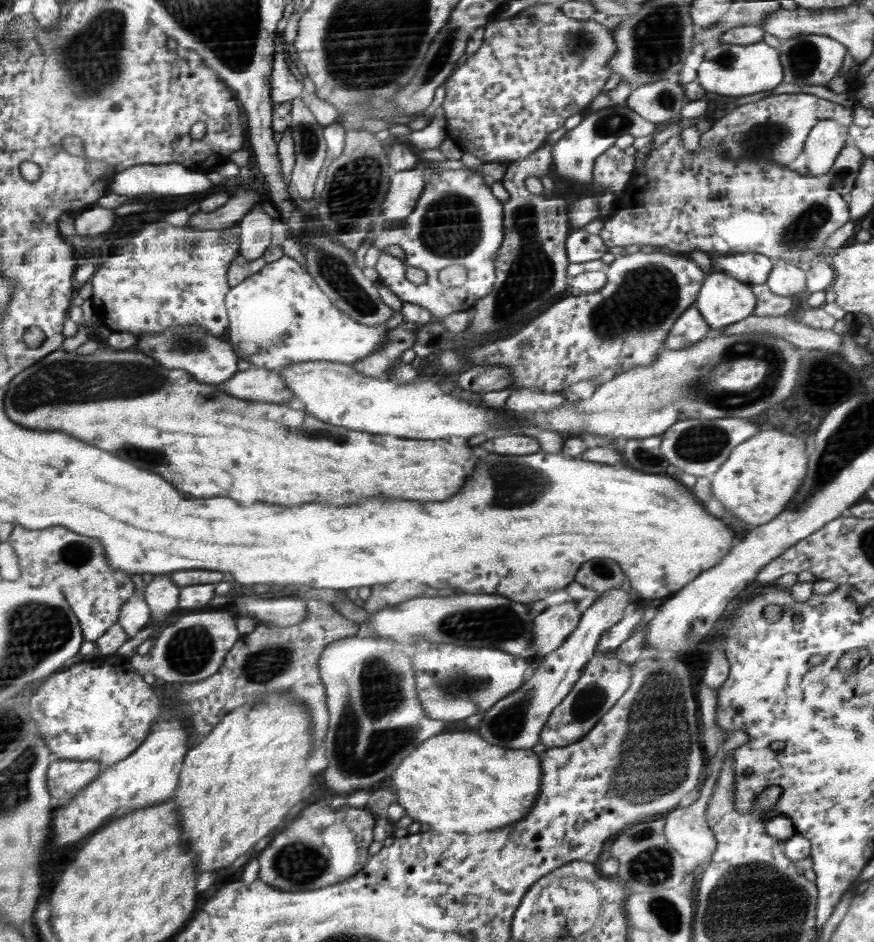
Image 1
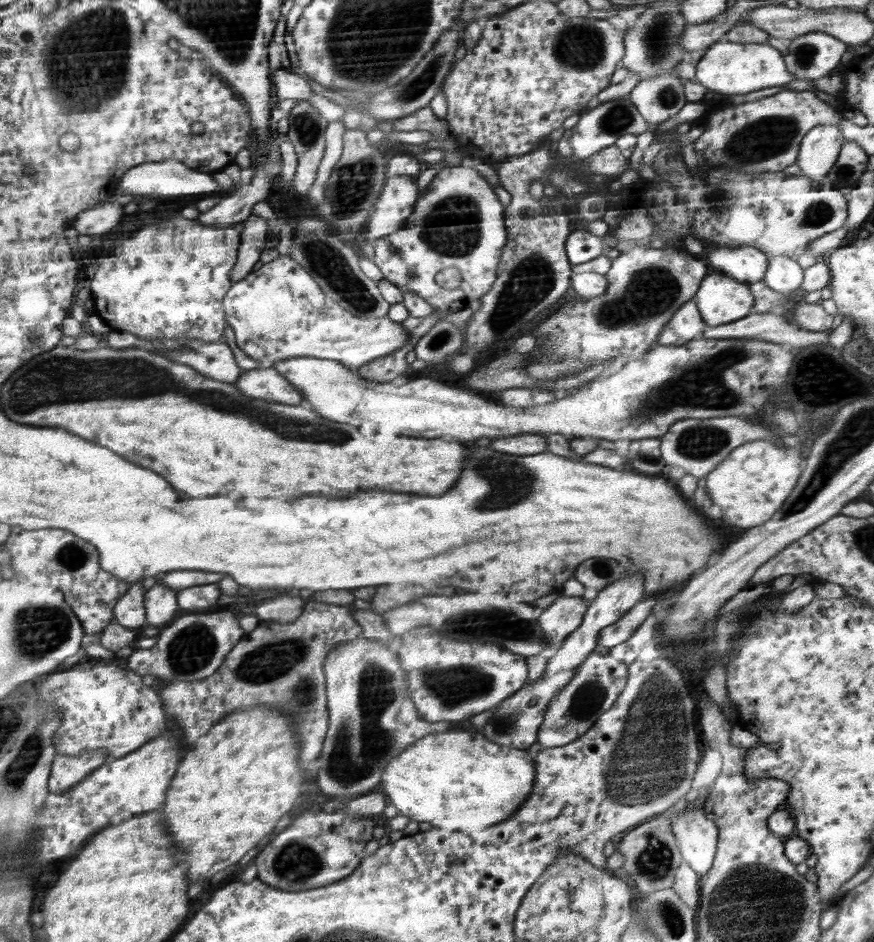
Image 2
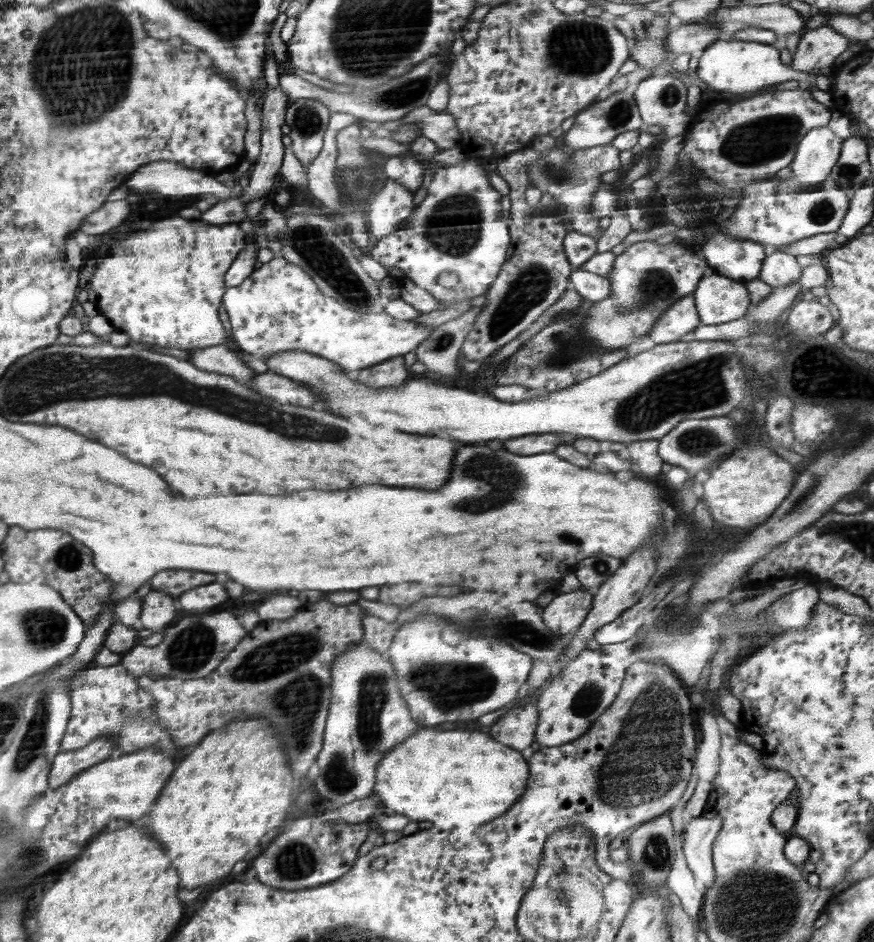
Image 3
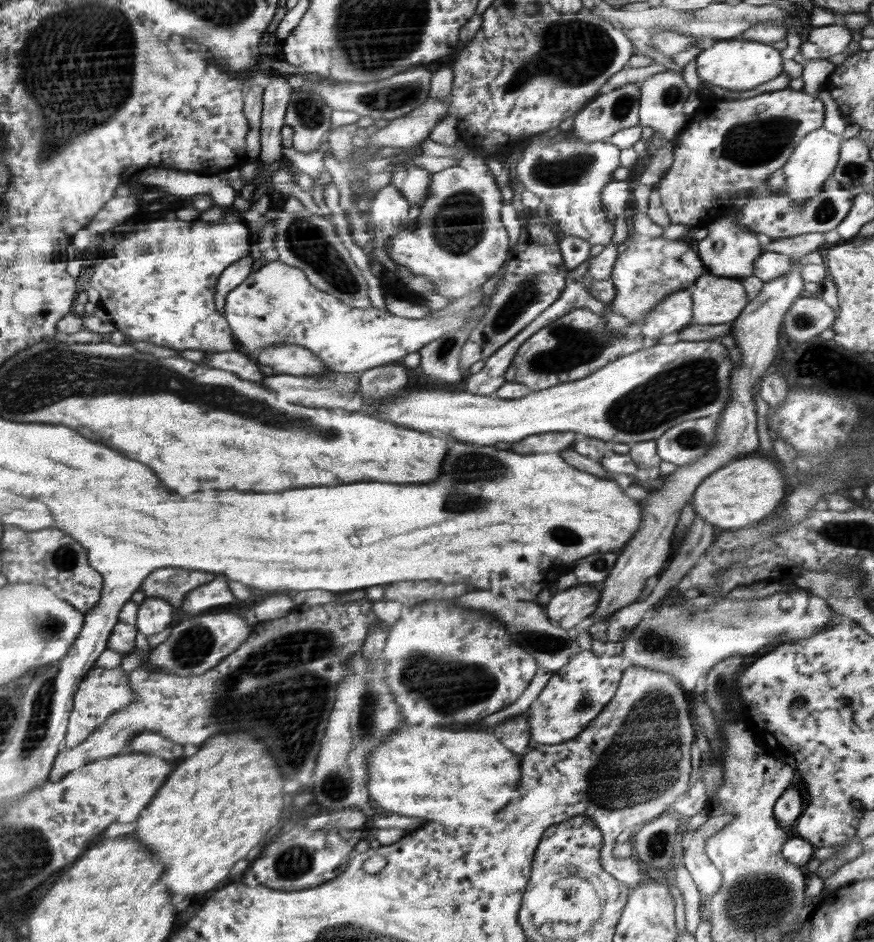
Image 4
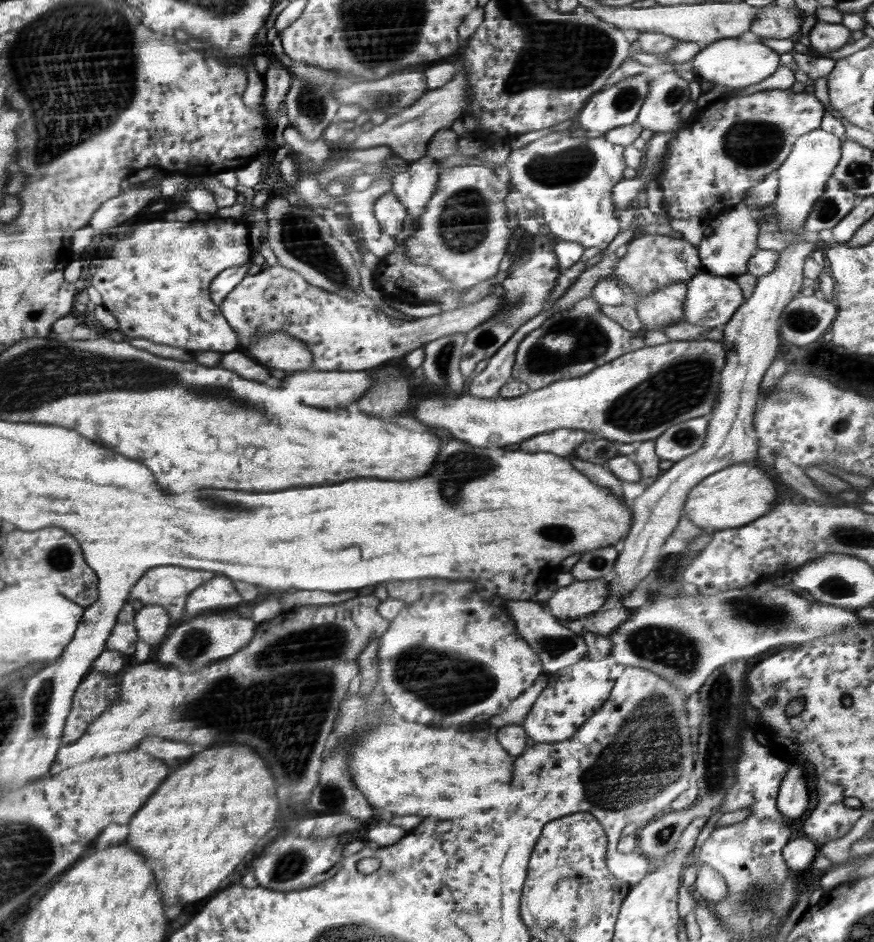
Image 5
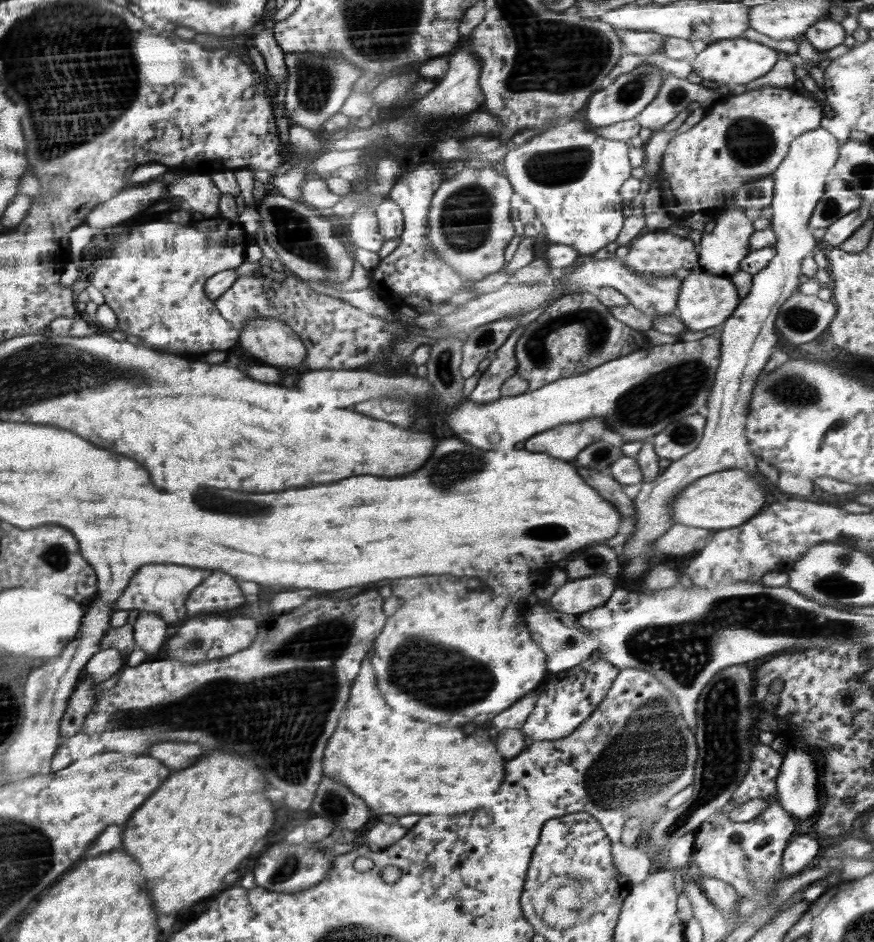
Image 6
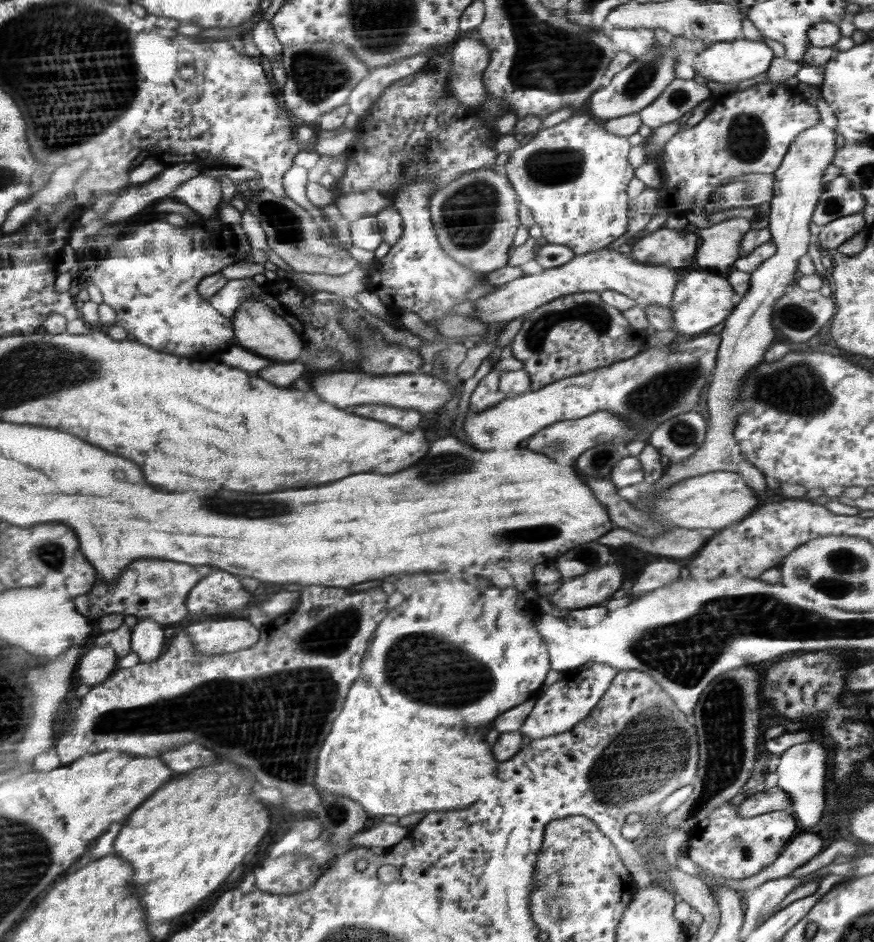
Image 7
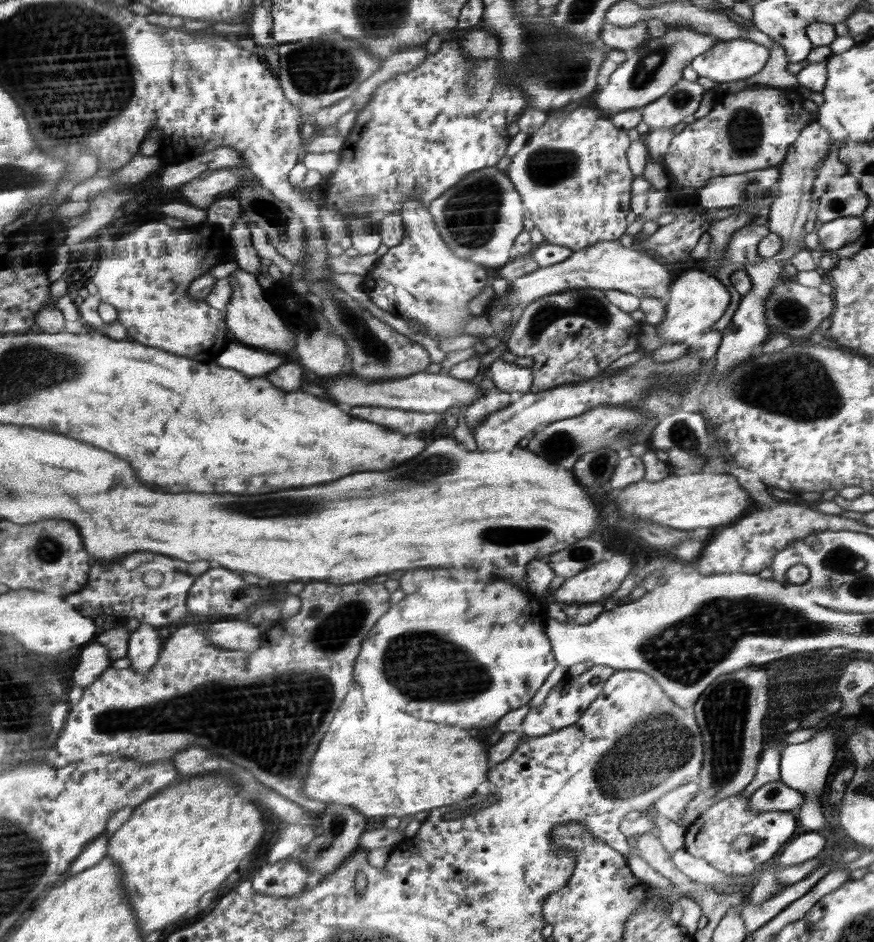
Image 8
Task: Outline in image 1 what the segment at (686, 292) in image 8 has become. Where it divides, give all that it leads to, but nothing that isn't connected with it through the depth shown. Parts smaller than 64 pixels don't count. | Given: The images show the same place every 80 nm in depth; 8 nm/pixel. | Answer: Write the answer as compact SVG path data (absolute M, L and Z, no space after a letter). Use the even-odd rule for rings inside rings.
M723 272L705 280L694 306L714 330L728 327L754 314L757 298L742 281Z

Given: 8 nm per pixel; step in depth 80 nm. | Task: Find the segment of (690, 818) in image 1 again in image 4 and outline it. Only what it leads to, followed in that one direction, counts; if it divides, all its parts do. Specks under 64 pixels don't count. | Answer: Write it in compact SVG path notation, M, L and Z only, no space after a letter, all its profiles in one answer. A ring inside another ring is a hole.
M733 814L709 816L704 824L693 830L691 839L684 847L682 858L684 866L705 899L718 892L722 884L722 873L706 854L706 841L722 830L733 818Z

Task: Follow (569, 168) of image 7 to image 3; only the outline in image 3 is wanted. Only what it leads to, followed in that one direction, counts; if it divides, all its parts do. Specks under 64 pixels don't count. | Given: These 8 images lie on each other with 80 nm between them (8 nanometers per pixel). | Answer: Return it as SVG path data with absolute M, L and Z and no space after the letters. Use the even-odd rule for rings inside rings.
M614 144L601 145L600 147L570 148L569 145L553 147L542 152L542 157L527 166L530 177L530 186L537 187L542 193L549 192L553 196L553 206L560 216L567 220L572 231L590 235L598 239L603 232L598 230L598 216L592 213L592 200L598 192L601 175L610 170L620 170L620 150Z

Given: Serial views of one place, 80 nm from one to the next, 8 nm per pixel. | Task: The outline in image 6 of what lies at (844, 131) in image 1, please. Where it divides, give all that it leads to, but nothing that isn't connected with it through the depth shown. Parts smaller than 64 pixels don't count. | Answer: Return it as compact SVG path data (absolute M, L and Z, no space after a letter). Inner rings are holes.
M821 126L805 132L792 143L785 159L772 174L775 191L770 207L773 210L772 231L778 238L774 246L776 254L764 270L753 275L748 296L742 300L733 316L725 320L721 332L718 333L721 338L721 362L714 375L708 416L698 447L680 460L673 461L650 484L642 484L640 494L634 498L636 530L628 538L624 552L620 554L621 562L624 562L620 575L628 580L638 576L644 578L644 574L648 572L648 552L652 550L652 544L672 526L674 520L668 514L670 506L688 484L706 474L712 475L714 472L732 468L738 468L742 472L754 472L754 476L758 476L756 460L745 437L751 398L755 384L767 367L774 346L778 344L774 320L777 320L783 304L800 286L802 258L806 258L806 254L810 254L816 246L814 236L808 232L808 222L817 208L816 202L825 194L826 179L830 168L839 159L840 145L833 133Z

